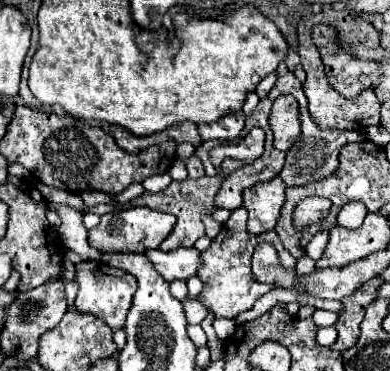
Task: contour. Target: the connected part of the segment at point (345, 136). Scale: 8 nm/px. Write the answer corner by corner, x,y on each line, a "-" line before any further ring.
287,72
285,76
281,76
277,80
275,86
268,94
268,98
273,102
278,97
278,92
283,94
291,94
297,98
299,102
299,114
301,114
301,136
299,140
295,142
295,146
287,152
287,160
285,160
285,168
281,170
279,178
287,184
287,186
301,186
301,184
309,184
309,182
315,182
315,180
321,180
325,176
329,176
331,172
335,172
337,168
337,156
339,156
339,150
349,144
349,142
355,142
355,140
363,140
359,132
355,130
335,130
335,128
319,128
313,120
313,116
309,114
307,110
307,98
303,94
303,84
295,78
293,72

